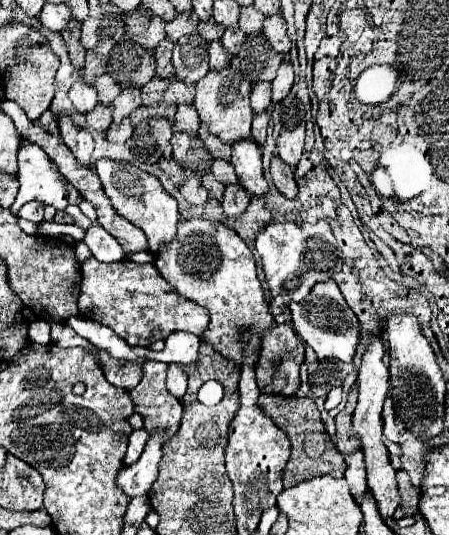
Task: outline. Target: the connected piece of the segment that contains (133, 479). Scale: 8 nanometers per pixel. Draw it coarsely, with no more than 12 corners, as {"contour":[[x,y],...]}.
{"contour":[[156,429],[142,457],[120,469],[128,497],[148,495],[158,475],[166,431]]}

